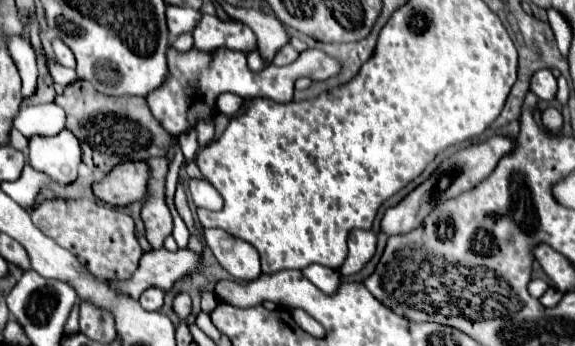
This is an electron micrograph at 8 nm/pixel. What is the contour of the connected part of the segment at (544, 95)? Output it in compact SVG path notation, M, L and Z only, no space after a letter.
M543 68L543 70L537 70L533 76L531 76L531 92L541 98L541 100L553 100L555 94L557 94L557 82L553 78L553 74Z

